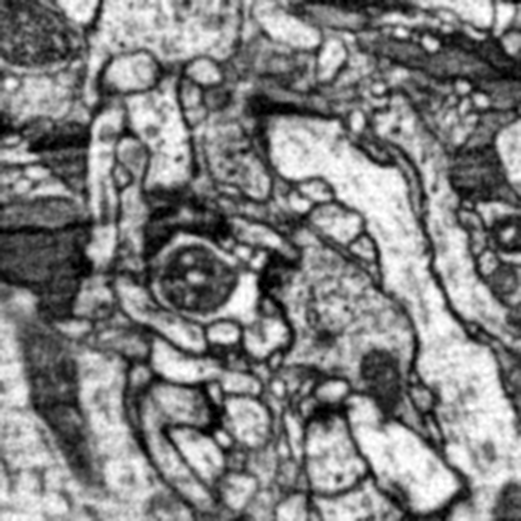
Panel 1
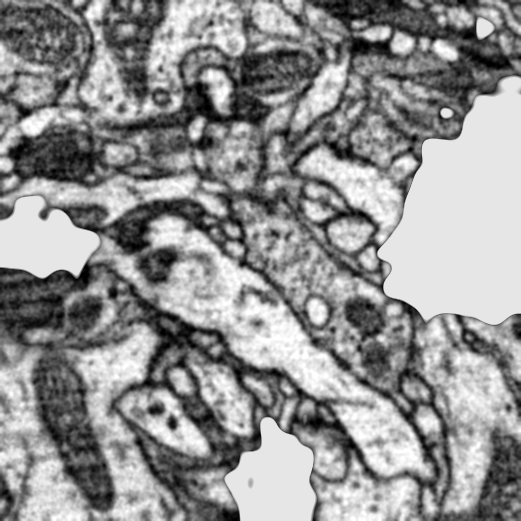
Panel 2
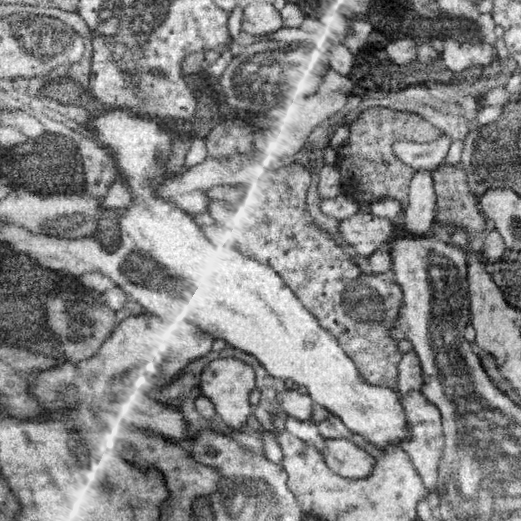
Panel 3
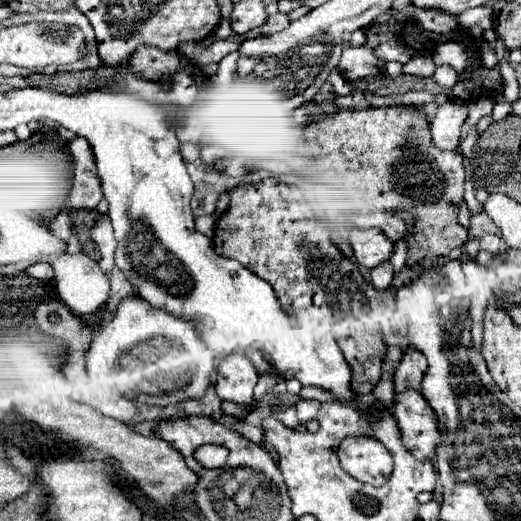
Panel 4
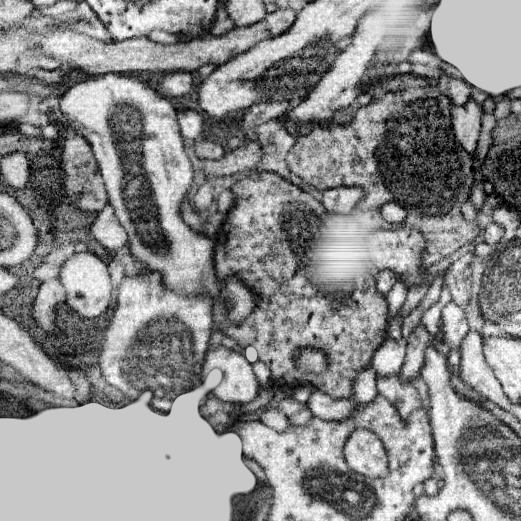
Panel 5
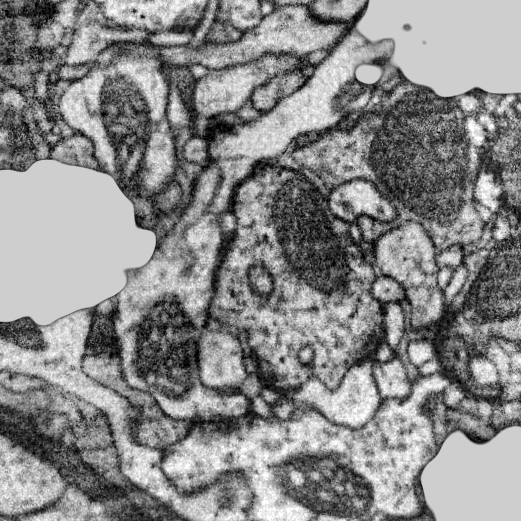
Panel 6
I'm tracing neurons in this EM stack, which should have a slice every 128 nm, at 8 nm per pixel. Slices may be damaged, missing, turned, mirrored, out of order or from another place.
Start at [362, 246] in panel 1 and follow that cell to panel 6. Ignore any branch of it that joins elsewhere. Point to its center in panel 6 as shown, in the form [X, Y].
[387, 291]

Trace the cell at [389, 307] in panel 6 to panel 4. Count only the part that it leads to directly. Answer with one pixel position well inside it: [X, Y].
[400, 255]

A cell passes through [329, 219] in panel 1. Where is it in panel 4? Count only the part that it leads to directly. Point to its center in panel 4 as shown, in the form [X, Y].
[372, 246]

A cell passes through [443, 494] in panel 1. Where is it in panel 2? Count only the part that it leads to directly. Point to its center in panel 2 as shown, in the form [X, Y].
[176, 268]

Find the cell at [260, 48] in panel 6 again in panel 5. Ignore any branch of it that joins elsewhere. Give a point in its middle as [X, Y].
[93, 57]

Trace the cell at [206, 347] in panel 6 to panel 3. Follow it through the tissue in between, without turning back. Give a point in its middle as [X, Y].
[227, 382]

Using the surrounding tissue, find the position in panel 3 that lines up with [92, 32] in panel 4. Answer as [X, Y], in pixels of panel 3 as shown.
[95, 36]

